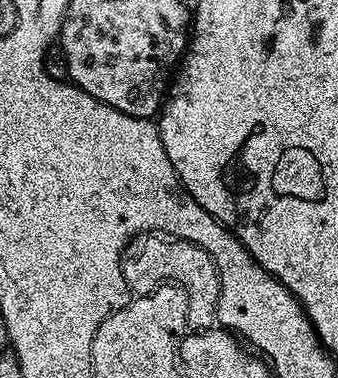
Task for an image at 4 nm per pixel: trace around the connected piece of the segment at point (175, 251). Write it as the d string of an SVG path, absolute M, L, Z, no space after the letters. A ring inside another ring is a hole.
M147 233L136 238L123 258L123 276L135 297L151 298L170 283L178 284L188 296L186 326L193 331L210 330L218 320L222 276L211 255L184 239Z

